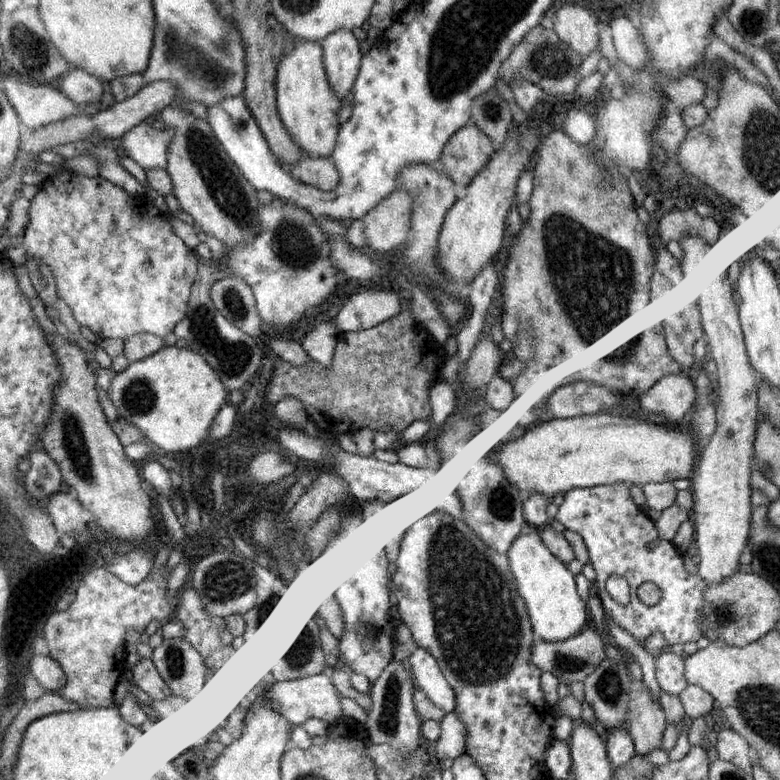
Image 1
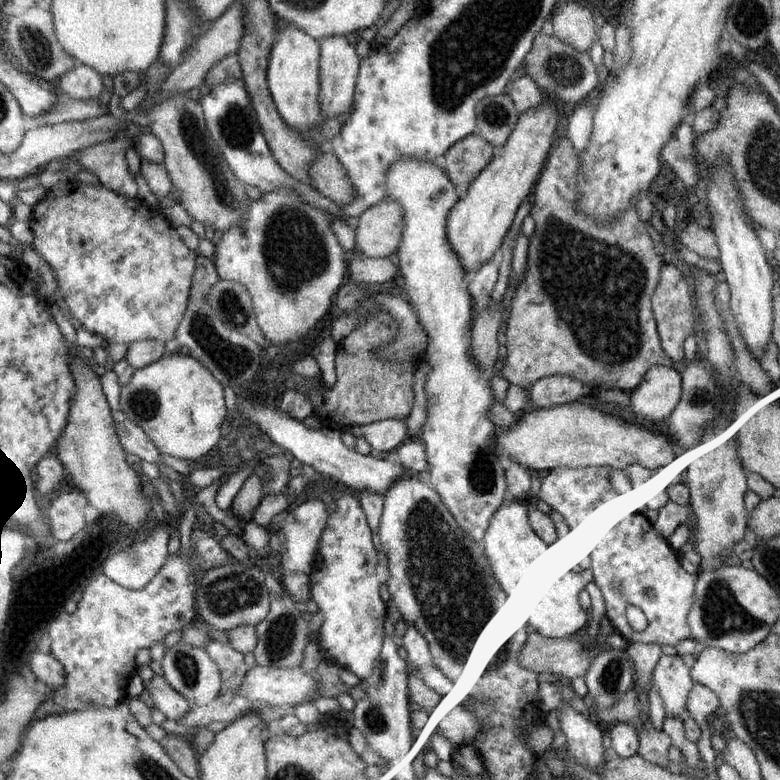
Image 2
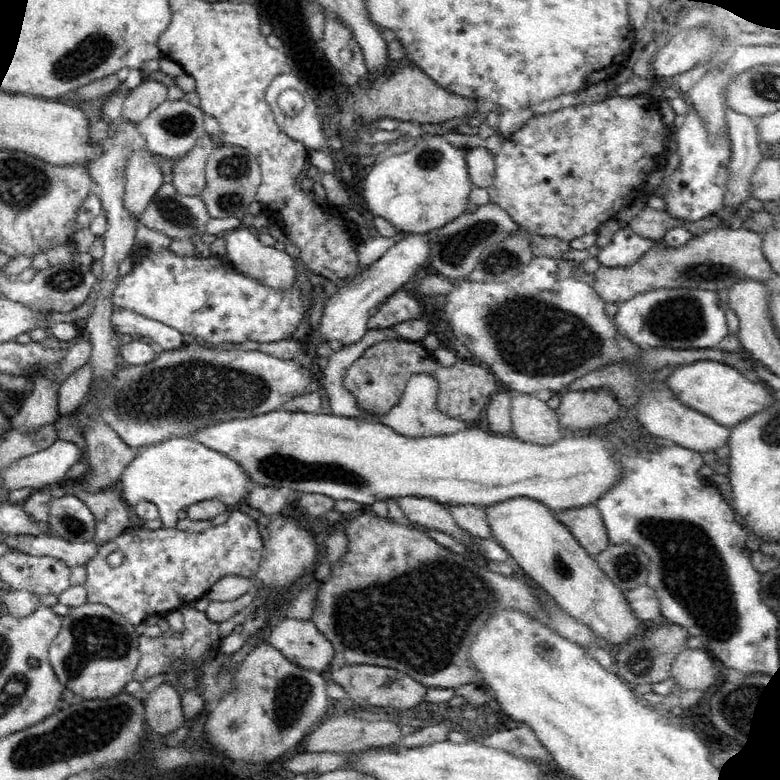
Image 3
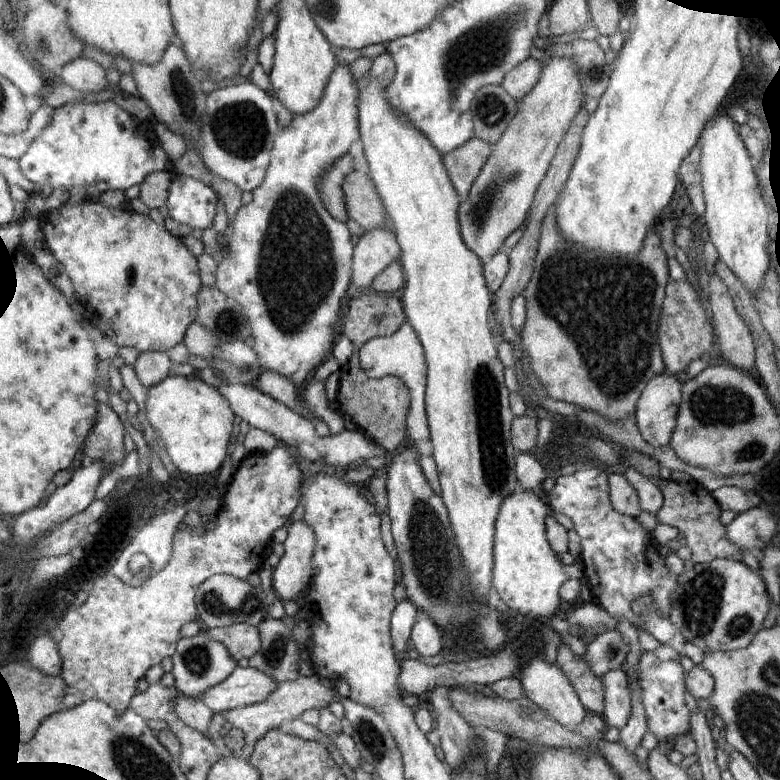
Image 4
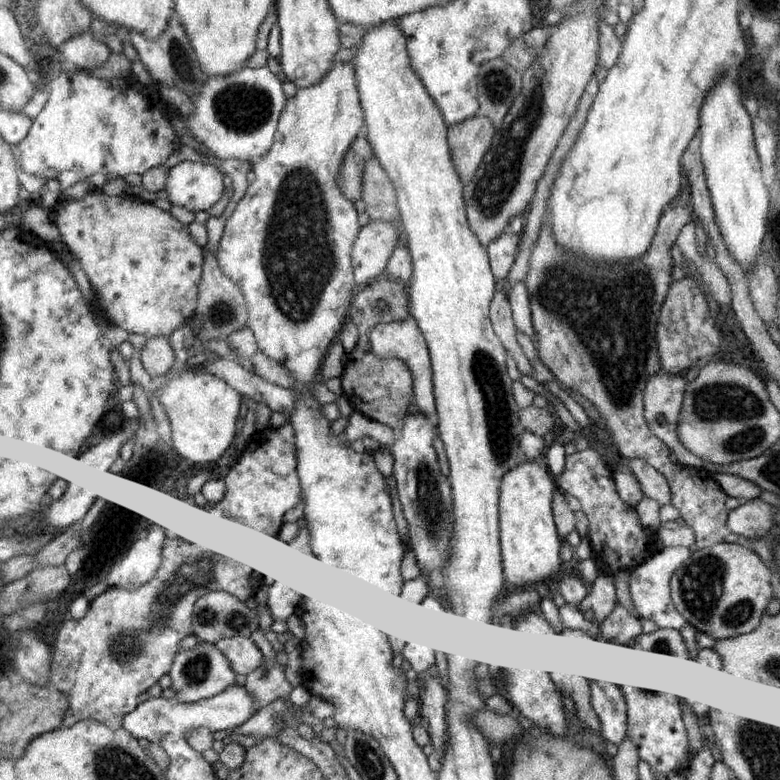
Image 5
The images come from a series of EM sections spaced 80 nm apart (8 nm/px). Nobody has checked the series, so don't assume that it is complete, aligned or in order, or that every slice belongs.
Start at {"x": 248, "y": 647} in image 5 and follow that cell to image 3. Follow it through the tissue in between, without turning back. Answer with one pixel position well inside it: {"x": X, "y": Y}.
{"x": 188, "y": 174}

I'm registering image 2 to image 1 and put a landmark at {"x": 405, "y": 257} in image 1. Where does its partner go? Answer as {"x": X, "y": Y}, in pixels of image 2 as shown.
{"x": 404, "y": 257}

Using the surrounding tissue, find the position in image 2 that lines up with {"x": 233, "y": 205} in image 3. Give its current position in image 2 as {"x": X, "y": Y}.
{"x": 253, "y": 588}

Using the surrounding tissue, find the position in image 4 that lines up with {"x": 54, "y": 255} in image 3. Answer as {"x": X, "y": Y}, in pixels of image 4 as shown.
{"x": 351, "y": 750}

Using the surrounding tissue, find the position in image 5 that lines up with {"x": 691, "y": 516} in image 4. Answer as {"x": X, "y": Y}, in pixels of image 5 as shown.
{"x": 696, "y": 501}

